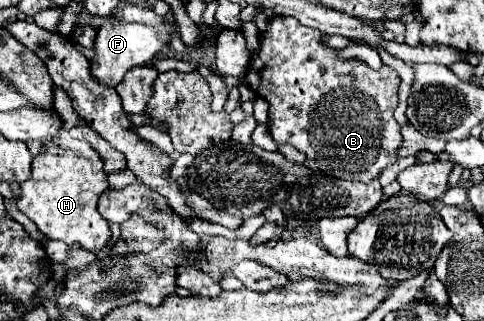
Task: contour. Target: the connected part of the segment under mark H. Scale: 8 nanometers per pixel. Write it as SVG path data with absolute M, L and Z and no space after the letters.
M53 85L53 97L53 105L61 115L63 127L53 139L41 143L43 151L33 157L31 177L21 183L23 193L21 199L17 199L17 207L37 225L37 229L47 239L59 239L67 245L79 243L85 249L95 251L105 247L111 237L109 223L97 211L97 199L109 187L107 175L95 149L87 141L77 141L69 135L69 129L86 125L85 120L73 111L69 95Z

